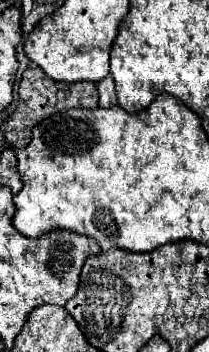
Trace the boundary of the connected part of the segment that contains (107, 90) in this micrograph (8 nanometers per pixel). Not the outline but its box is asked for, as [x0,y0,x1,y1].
[97,77,117,107]

